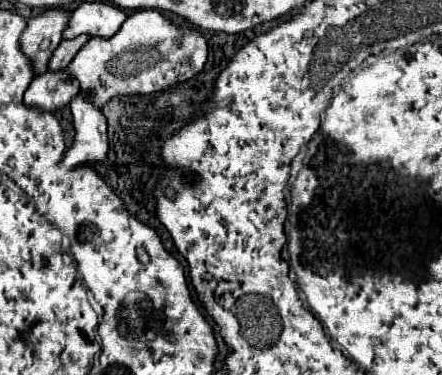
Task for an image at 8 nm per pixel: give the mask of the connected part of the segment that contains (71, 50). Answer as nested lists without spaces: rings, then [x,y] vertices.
[[[81,35],[81,37],[75,37],[75,39],[61,41],[59,49],[53,53],[53,61],[51,61],[49,69],[63,69],[63,67],[67,67],[87,41],[89,41],[89,35]]]

